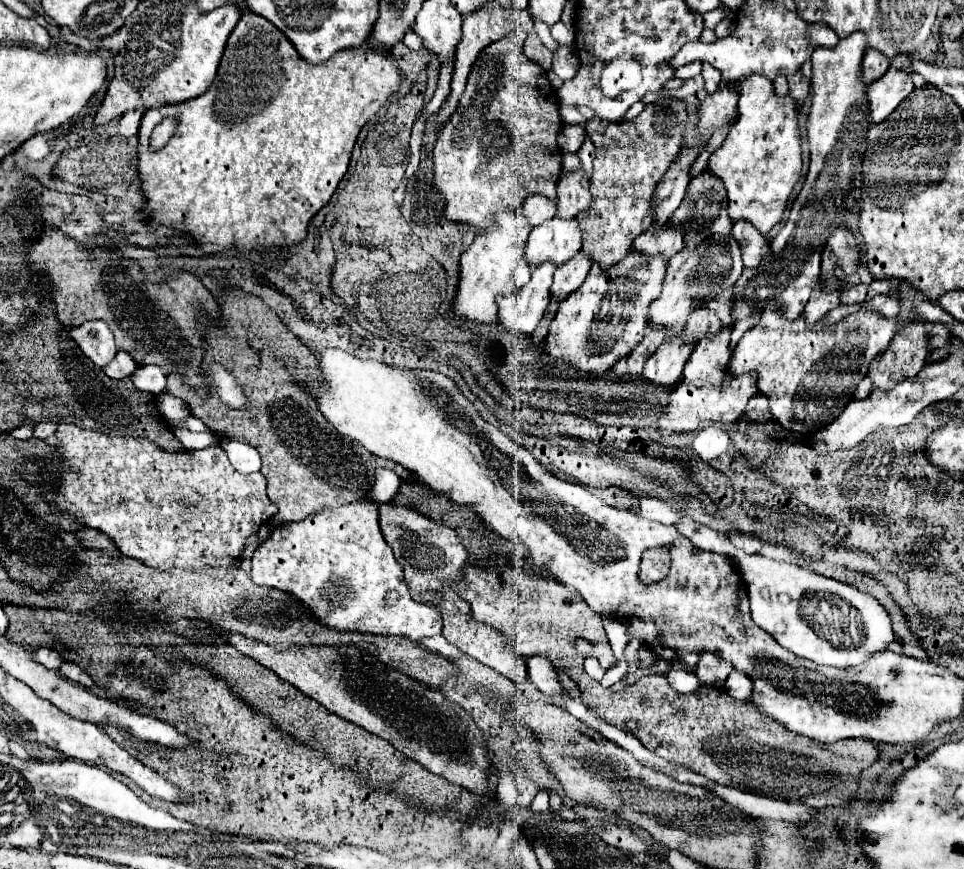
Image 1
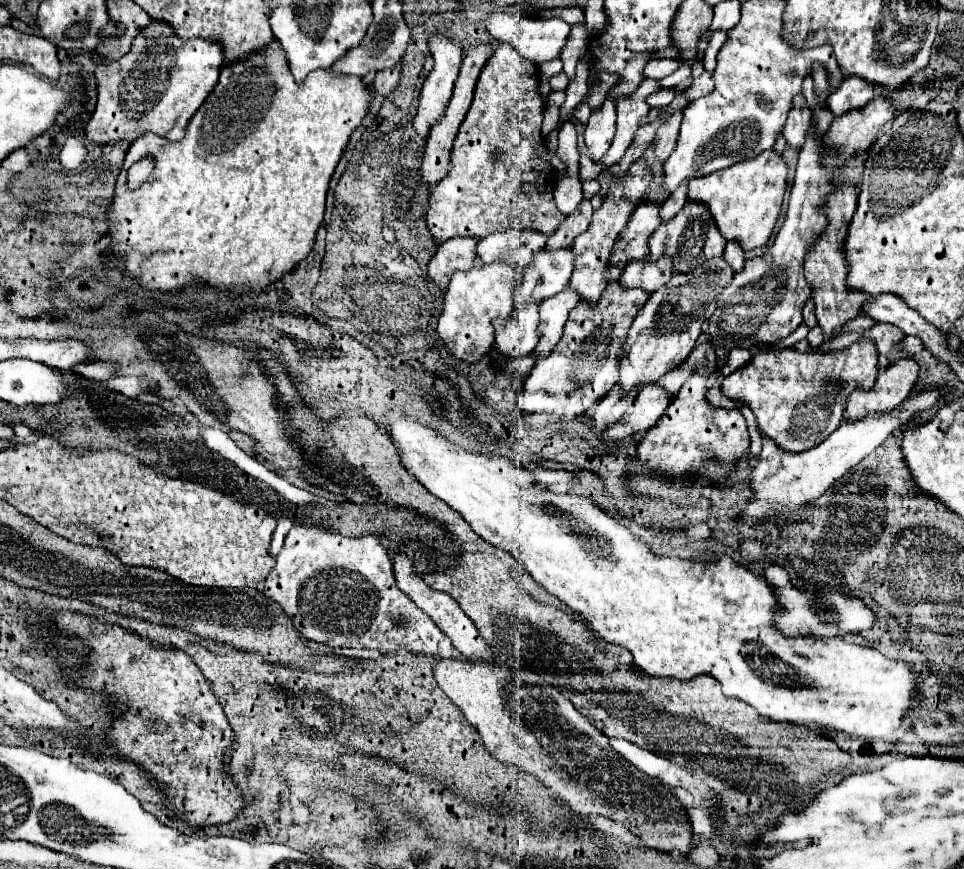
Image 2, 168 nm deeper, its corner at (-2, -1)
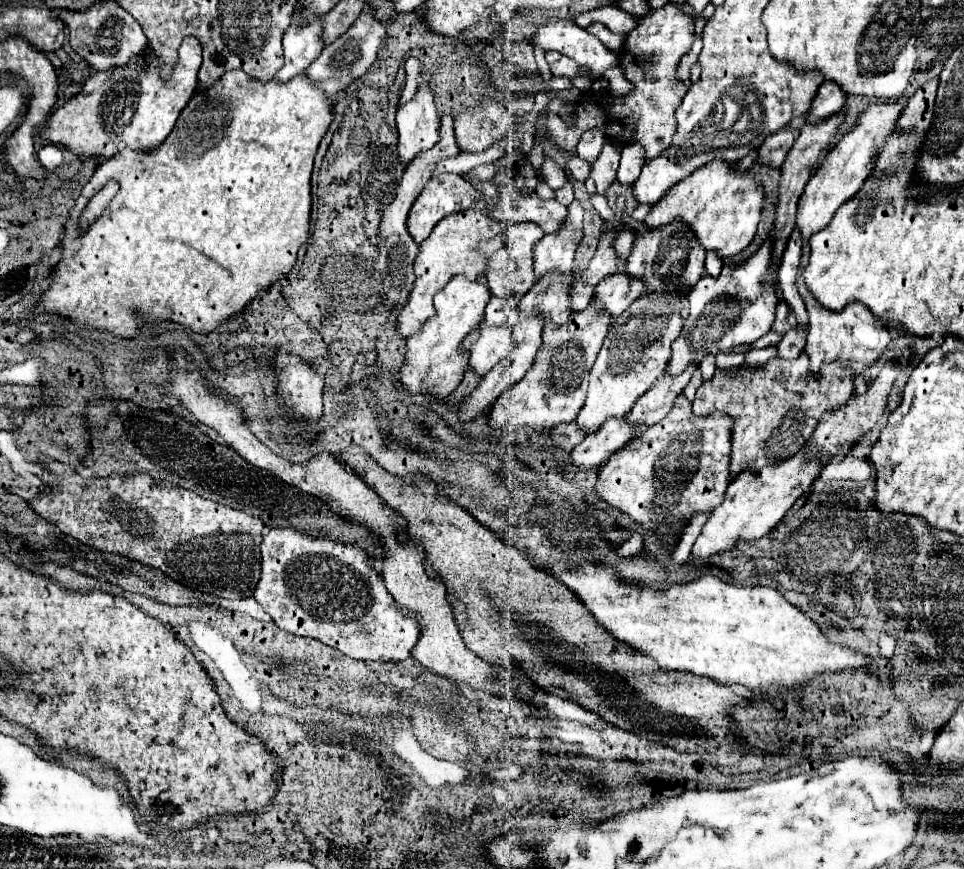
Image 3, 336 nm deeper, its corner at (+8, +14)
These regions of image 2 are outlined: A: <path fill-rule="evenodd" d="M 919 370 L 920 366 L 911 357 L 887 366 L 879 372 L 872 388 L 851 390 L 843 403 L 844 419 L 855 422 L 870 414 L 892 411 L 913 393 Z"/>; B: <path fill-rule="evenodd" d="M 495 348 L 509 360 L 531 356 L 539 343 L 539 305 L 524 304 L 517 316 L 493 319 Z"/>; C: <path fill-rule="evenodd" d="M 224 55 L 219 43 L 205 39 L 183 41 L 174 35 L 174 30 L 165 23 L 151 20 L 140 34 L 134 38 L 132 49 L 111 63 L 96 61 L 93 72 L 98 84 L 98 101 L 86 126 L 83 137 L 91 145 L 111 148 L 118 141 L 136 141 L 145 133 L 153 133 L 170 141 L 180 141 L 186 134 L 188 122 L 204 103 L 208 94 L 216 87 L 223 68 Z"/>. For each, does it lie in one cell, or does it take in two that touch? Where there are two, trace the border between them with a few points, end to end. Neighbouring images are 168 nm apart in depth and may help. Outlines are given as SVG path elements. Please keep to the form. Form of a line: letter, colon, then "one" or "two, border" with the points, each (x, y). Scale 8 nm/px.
A: one
B: one
C: one

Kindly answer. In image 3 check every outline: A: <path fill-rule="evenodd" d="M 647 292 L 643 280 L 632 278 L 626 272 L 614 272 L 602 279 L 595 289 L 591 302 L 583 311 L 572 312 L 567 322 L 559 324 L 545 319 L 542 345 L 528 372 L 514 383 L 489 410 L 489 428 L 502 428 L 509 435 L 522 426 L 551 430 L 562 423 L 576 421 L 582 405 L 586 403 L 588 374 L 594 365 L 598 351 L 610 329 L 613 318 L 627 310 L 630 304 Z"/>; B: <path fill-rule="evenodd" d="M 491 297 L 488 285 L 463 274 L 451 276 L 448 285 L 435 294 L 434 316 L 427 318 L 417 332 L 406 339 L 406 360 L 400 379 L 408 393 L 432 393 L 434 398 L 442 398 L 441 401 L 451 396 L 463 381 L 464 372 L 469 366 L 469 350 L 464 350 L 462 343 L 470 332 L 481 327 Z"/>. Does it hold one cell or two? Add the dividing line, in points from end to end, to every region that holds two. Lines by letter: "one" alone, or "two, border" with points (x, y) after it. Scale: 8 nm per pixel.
A: two, border (593, 297), (595, 296), (598, 299), (597, 308), (607, 311), (613, 317)
B: one

